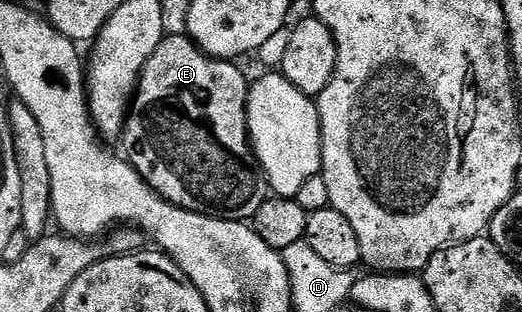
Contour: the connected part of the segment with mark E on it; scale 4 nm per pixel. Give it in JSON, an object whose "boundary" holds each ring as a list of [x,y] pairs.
{"boundary":[[[166,34],[141,70],[131,110],[125,116],[124,158],[149,182],[151,190],[176,207],[216,219],[252,220],[271,192],[249,141],[250,80],[245,80],[236,62],[211,58],[188,34],[180,34]]]}

